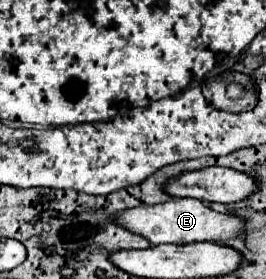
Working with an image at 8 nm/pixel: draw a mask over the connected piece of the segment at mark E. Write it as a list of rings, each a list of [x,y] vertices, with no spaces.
[[[171,198],[157,206],[137,206],[129,208],[125,212],[119,212],[115,216],[115,222],[149,240],[149,244],[189,244],[189,242],[221,242],[231,236],[237,236],[245,222],[239,216],[227,216],[213,212],[209,206],[205,206],[201,200],[191,198]]]

